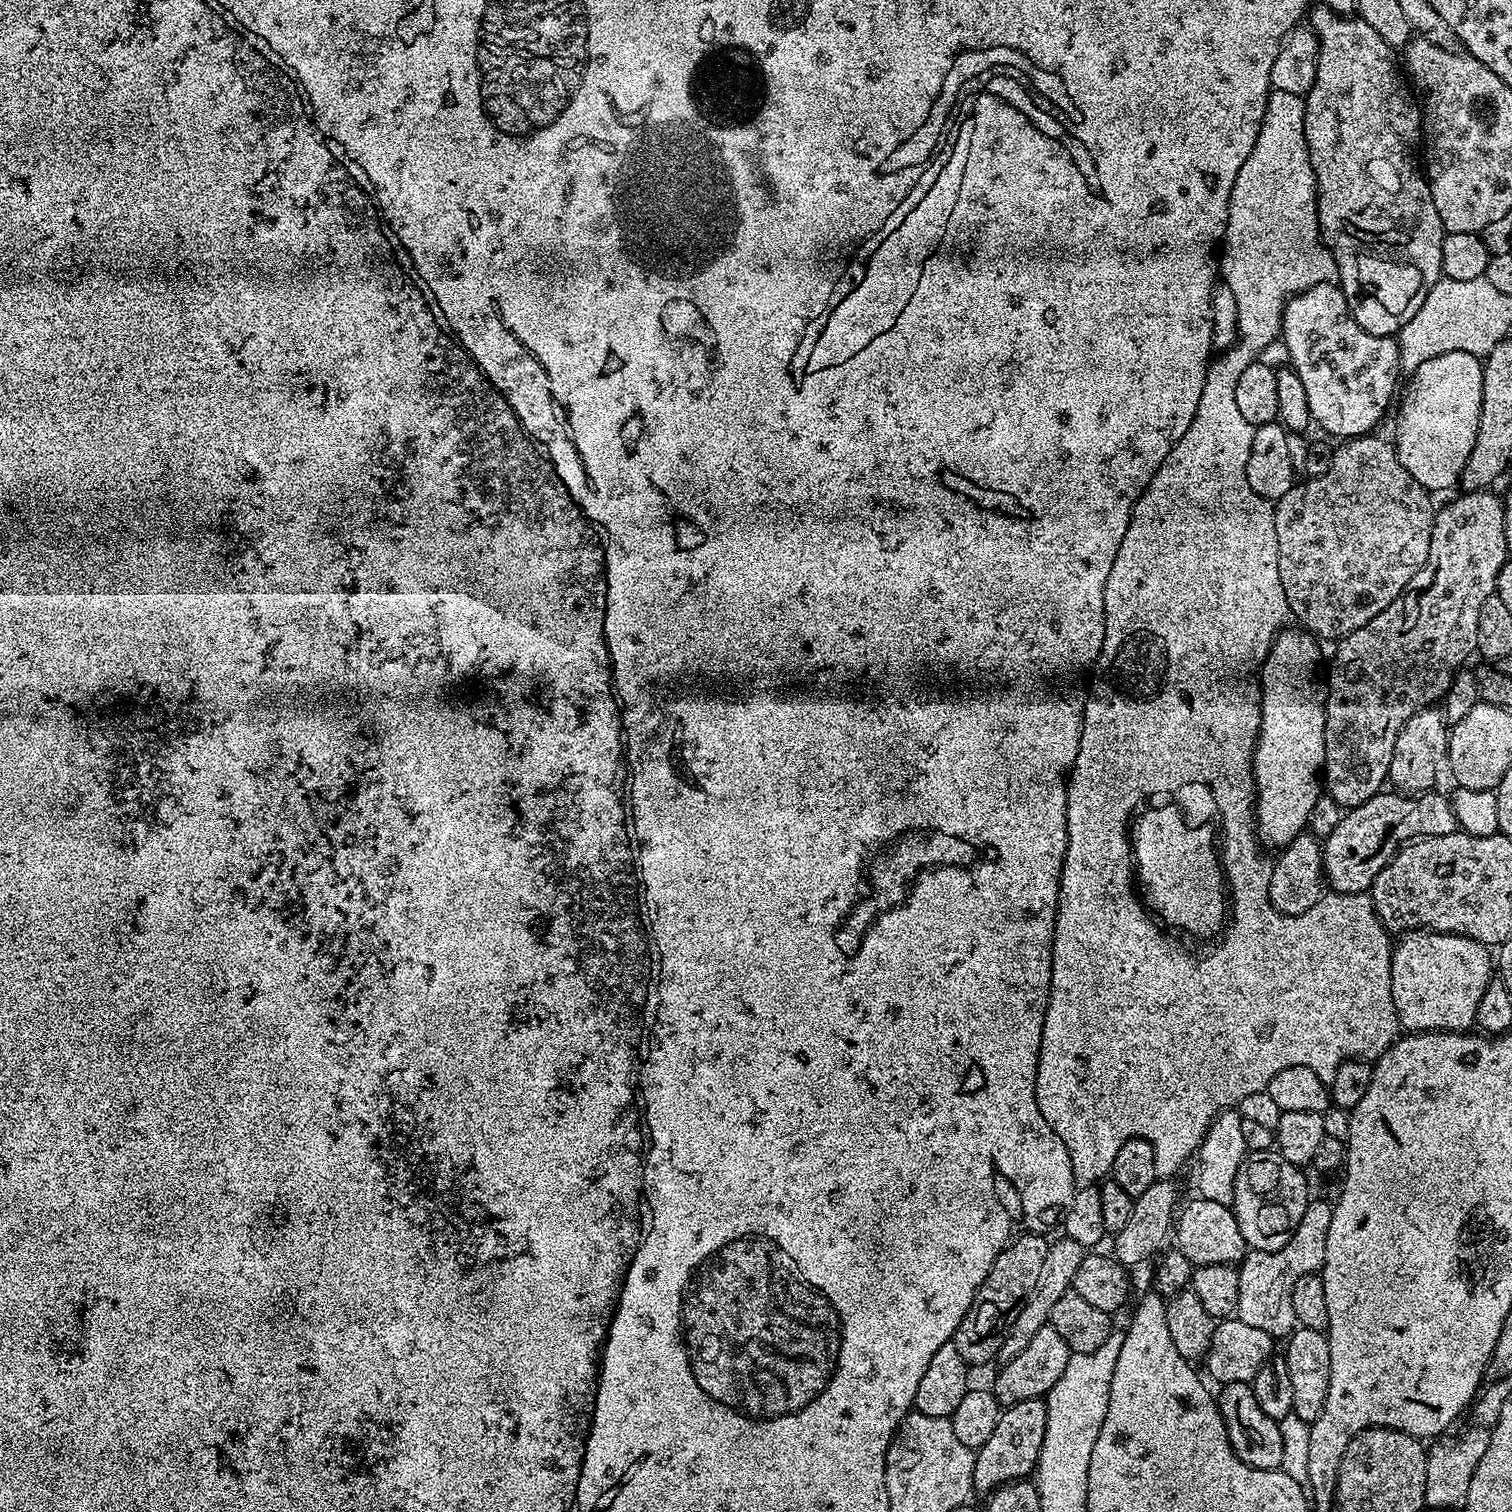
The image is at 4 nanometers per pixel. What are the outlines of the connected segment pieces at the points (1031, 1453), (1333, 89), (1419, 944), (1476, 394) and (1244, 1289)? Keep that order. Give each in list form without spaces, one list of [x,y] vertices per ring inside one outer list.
[[[1043,1399],[1027,1400],[1007,1405],[994,1426],[994,1434],[986,1438],[981,1448],[975,1449],[973,1489],[991,1494],[1003,1484],[1031,1477],[1042,1454],[1042,1438],[1046,1434],[1046,1403]]]
[[[1324,2],[1317,3],[1307,13],[1306,20],[1312,31],[1316,33],[1316,39],[1320,43],[1320,52],[1316,55],[1316,77],[1312,83],[1312,89],[1308,91],[1307,96],[1303,97],[1304,133],[1316,179],[1316,217],[1320,223],[1320,239],[1324,241],[1334,258],[1338,286],[1344,292],[1354,322],[1358,322],[1358,326],[1362,326],[1362,330],[1375,336],[1395,337],[1400,329],[1406,326],[1406,322],[1410,322],[1410,318],[1414,318],[1414,314],[1418,314],[1422,302],[1426,302],[1426,294],[1430,294],[1430,290],[1442,278],[1440,270],[1442,242],[1446,233],[1442,226],[1442,218],[1438,218],[1438,210],[1434,210],[1428,182],[1418,163],[1417,156],[1418,145],[1422,140],[1422,108],[1414,99],[1413,93],[1398,67],[1397,57],[1396,60],[1392,57],[1395,56],[1393,48],[1372,27],[1366,26],[1364,20],[1338,13]]]
[[[1408,930],[1392,950],[1392,993],[1401,1029],[1463,1032],[1476,1023],[1478,1002],[1494,978],[1494,956],[1485,945],[1459,932]]]
[[[1450,350],[1446,354],[1438,354],[1426,358],[1426,362],[1422,362],[1422,366],[1418,366],[1418,370],[1414,370],[1407,377],[1408,389],[1404,392],[1404,401],[1400,404],[1400,413],[1396,416],[1396,440],[1394,439],[1394,447],[1398,458],[1402,462],[1402,466],[1406,466],[1406,470],[1410,470],[1410,478],[1414,478],[1414,482],[1418,482],[1429,493],[1437,494],[1443,488],[1456,488],[1460,482],[1460,475],[1466,466],[1466,458],[1470,458],[1470,450],[1474,450],[1474,438],[1478,438],[1478,418],[1482,414],[1482,374],[1484,366],[1481,357],[1474,354],[1466,354],[1462,350]]]
[[[1309,1199],[1306,1214],[1298,1222],[1298,1230],[1282,1246],[1282,1250],[1273,1252],[1249,1251],[1238,1267],[1238,1306],[1236,1316],[1246,1326],[1255,1326],[1266,1330],[1273,1338],[1287,1338],[1297,1327],[1294,1314],[1294,1286],[1300,1278],[1315,1276],[1323,1269],[1326,1258],[1326,1234],[1330,1234],[1330,1218],[1333,1205],[1324,1200]]]

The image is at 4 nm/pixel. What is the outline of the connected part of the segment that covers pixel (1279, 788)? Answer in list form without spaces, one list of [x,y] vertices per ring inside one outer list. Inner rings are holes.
[[[1288,626],[1276,633],[1268,656],[1264,659],[1262,667],[1258,672],[1258,688],[1264,693],[1258,696],[1258,731],[1254,737],[1254,747],[1252,750],[1252,776],[1256,779],[1256,806],[1254,809],[1254,831],[1259,843],[1265,849],[1273,848],[1279,850],[1285,848],[1301,832],[1308,827],[1310,810],[1314,810],[1314,802],[1322,794],[1322,769],[1324,766],[1324,727],[1326,726],[1326,714],[1324,713],[1324,701],[1326,699],[1325,689],[1322,687],[1322,668],[1320,672],[1320,648],[1317,637],[1311,632],[1301,630],[1296,626]]]

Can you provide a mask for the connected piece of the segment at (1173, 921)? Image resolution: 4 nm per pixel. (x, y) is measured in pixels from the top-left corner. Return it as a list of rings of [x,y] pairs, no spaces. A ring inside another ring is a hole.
[[[1161,806],[1145,807],[1135,820],[1130,828],[1130,843],[1134,857],[1134,876],[1142,889],[1145,905],[1162,915],[1165,925],[1185,928],[1188,932],[1201,932],[1204,936],[1211,932],[1219,933],[1226,920],[1226,885],[1216,845],[1216,832],[1209,827],[1194,828],[1190,820],[1188,827],[1181,827],[1180,815],[1170,814],[1167,808]]]

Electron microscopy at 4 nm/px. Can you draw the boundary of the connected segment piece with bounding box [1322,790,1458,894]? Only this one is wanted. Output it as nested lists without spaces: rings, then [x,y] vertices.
[[[1381,790],[1371,796],[1362,806],[1349,808],[1343,813],[1334,826],[1334,834],[1323,837],[1324,850],[1324,875],[1329,889],[1333,893],[1342,892],[1368,892],[1372,887],[1374,878],[1391,862],[1393,856],[1406,844],[1419,840],[1425,836],[1441,836],[1442,834],[1454,834],[1458,831],[1456,816],[1452,812],[1452,806],[1447,795],[1443,796],[1440,790],[1429,790],[1419,794],[1401,794],[1399,791]]]

